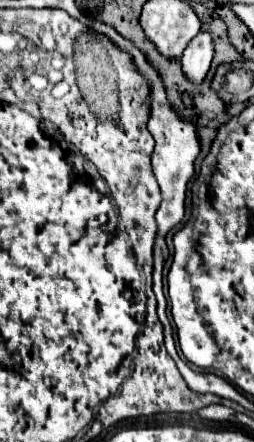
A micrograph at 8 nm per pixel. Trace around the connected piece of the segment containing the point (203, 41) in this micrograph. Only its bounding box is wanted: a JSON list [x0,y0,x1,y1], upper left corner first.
[182,33,212,85]

